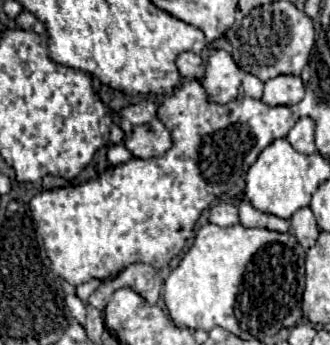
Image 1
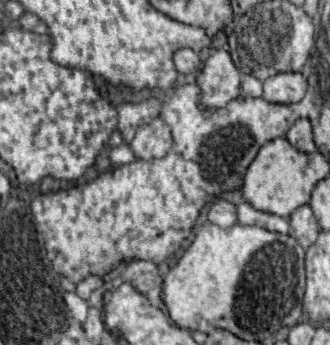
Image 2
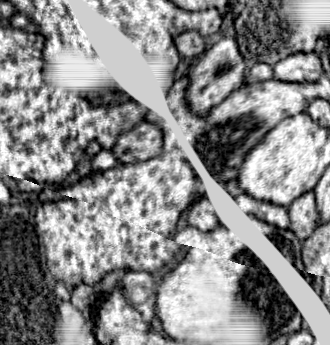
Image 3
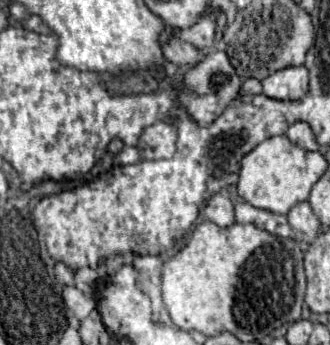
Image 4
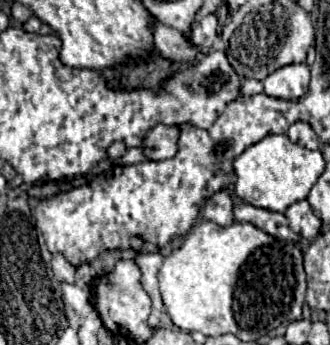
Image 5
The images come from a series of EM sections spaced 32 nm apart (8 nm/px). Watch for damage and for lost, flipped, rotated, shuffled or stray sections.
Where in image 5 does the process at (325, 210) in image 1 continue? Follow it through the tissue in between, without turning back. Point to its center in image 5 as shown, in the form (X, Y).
(328, 197)

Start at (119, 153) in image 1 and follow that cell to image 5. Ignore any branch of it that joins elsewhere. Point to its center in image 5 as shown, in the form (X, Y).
(134, 156)

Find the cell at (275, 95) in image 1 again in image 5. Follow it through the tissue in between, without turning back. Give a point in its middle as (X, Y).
(291, 83)

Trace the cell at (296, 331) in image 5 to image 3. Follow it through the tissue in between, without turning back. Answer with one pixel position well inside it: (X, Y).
(300, 343)

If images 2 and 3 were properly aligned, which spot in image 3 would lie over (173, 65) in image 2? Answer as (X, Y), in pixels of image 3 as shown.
(178, 53)

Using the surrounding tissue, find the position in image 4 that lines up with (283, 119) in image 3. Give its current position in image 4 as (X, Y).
(266, 139)

